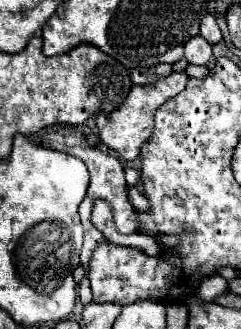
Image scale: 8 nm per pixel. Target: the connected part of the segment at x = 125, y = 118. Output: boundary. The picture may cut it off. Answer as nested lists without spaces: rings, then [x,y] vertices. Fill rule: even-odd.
[[[173,71],[169,77],[159,79],[151,85],[133,85],[131,93],[127,95],[125,103],[121,107],[117,107],[109,117],[105,115],[97,115],[97,127],[99,127],[99,137],[101,141],[117,151],[125,161],[133,161],[139,155],[141,145],[151,137],[153,133],[153,123],[155,123],[155,109],[159,109],[167,99],[173,99],[175,95],[179,95],[185,85],[187,85],[187,73],[177,73]]]

